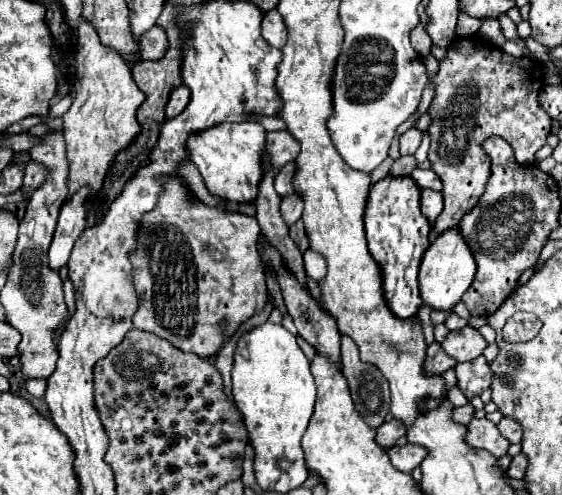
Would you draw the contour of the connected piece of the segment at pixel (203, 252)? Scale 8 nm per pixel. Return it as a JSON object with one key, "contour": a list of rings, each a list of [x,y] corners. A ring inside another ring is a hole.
{"contour":[[[161,176],[163,180],[163,190],[159,194],[159,202],[155,206],[155,210],[143,214],[141,222],[139,222],[139,230],[137,230],[137,246],[135,252],[131,252],[131,264],[135,264],[135,292],[139,296],[139,310],[133,316],[133,326],[151,334],[157,334],[159,338],[169,340],[173,346],[177,346],[179,350],[185,352],[193,352],[201,358],[209,358],[215,356],[221,348],[221,344],[225,342],[227,336],[231,336],[241,322],[245,322],[247,318],[251,318],[255,312],[259,312],[267,300],[267,286],[265,286],[265,270],[259,262],[259,252],[257,252],[257,240],[261,234],[261,228],[257,224],[257,220],[253,216],[247,214],[239,214],[239,212],[229,212],[223,206],[207,206],[205,202],[197,200],[197,196],[185,186],[183,178],[179,176]],[[225,318],[227,320],[227,328],[221,330],[217,324],[219,320]]]}

